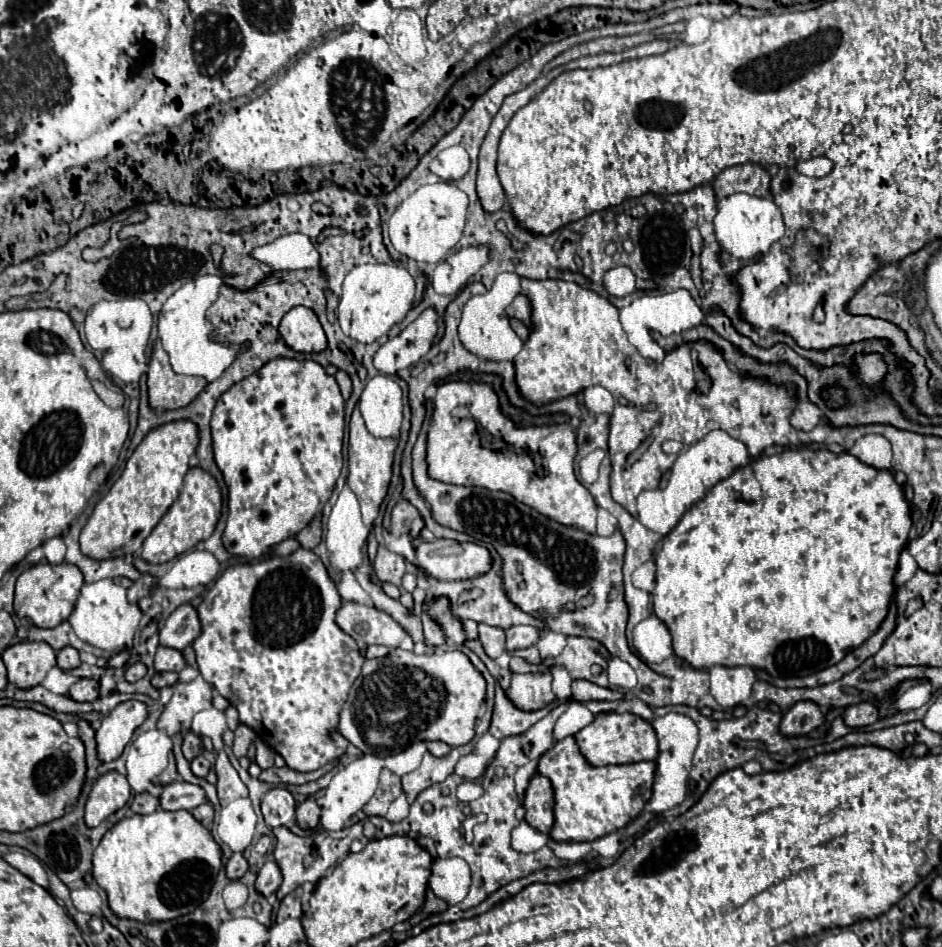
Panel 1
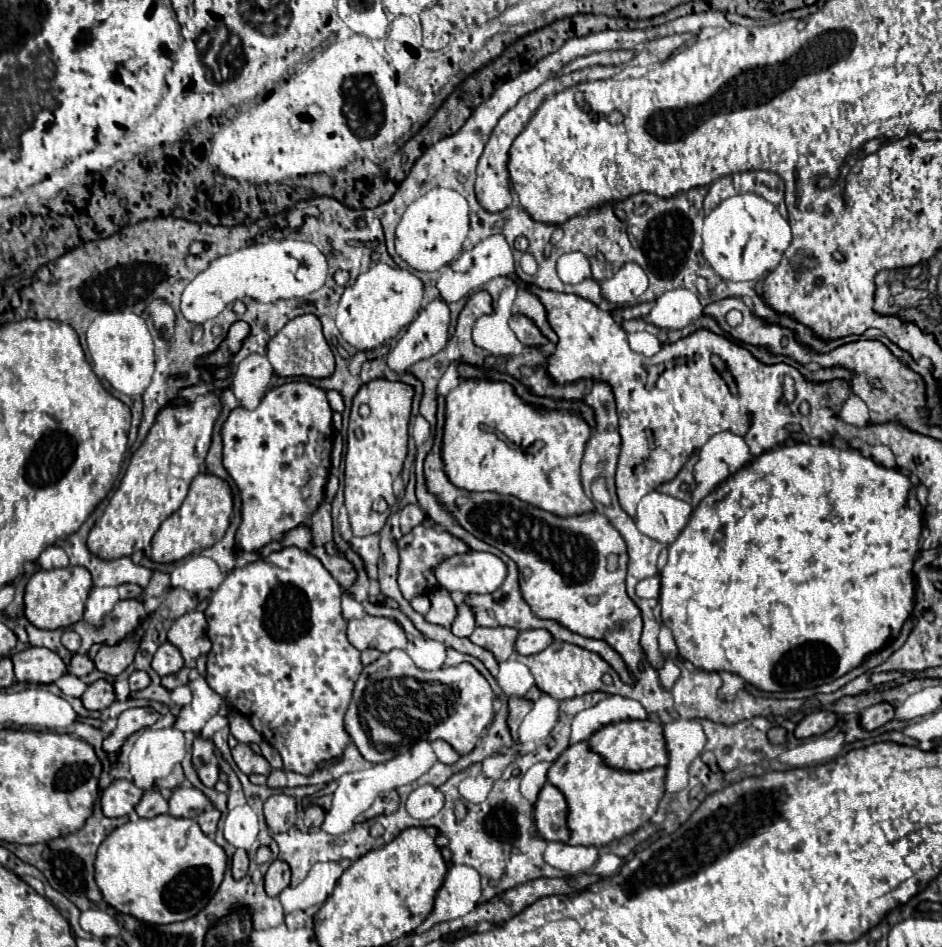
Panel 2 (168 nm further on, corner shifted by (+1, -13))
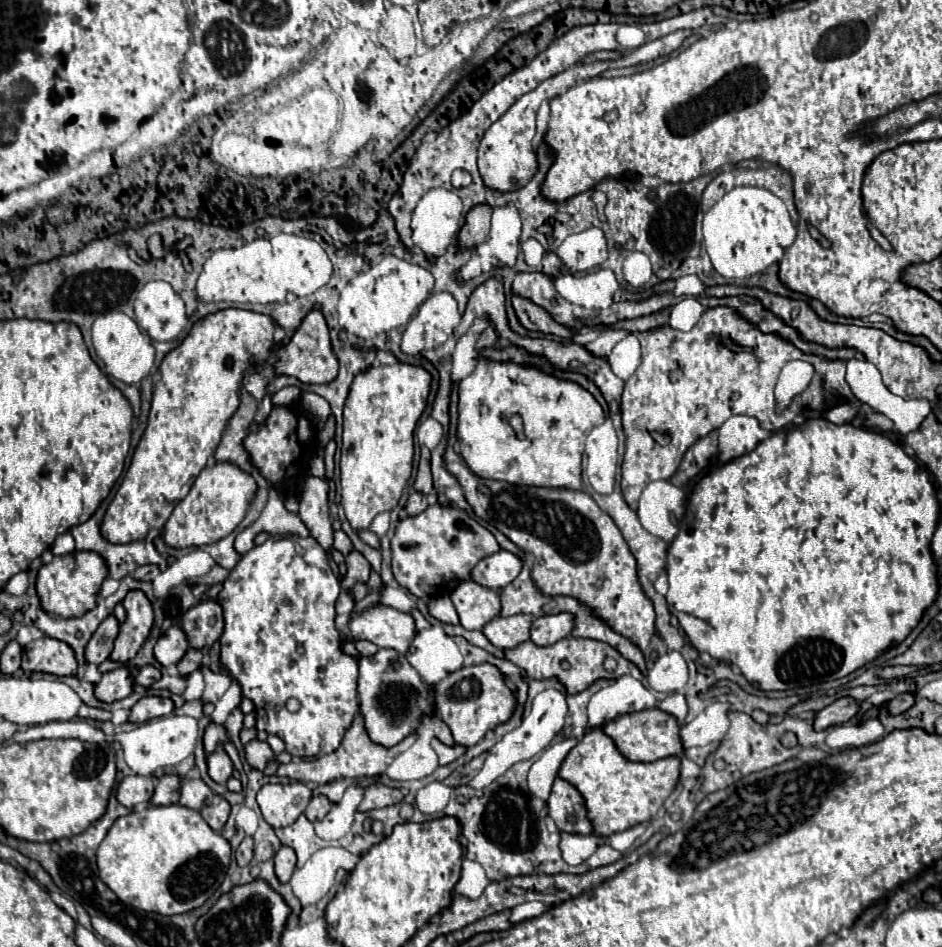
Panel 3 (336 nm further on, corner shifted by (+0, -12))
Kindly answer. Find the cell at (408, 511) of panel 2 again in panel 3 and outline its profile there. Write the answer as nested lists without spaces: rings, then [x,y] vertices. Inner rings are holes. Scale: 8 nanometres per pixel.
[[[413,492],[407,500],[407,514],[415,516],[417,512],[423,512],[427,508],[427,496],[421,492]]]

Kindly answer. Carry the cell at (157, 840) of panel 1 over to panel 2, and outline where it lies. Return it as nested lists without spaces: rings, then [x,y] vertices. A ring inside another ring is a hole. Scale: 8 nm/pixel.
[[[160,815],[114,829],[98,847],[96,885],[102,899],[144,923],[168,925],[198,915],[214,897],[226,871],[226,853],[202,833],[196,819]]]

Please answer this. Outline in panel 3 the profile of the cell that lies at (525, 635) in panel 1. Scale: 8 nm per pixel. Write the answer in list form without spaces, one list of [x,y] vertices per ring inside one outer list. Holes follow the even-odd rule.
[[[571,612],[541,616],[531,626],[531,640],[537,646],[549,646],[561,638],[567,638],[573,626],[575,626],[575,616]]]

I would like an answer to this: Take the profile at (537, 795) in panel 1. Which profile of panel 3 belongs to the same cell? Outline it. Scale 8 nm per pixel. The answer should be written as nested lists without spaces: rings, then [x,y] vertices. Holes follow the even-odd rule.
[[[557,778],[547,800],[549,816],[555,820],[561,832],[575,832],[575,834],[591,834],[593,826],[587,818],[585,800],[579,790],[563,778]]]

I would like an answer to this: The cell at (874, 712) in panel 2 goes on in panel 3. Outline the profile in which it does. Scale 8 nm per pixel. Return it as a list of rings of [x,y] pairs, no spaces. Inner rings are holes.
[[[905,692],[905,694],[899,694],[897,698],[893,698],[887,704],[887,710],[889,710],[889,714],[897,716],[897,714],[903,714],[905,710],[909,710],[913,704],[915,704],[915,696],[909,694],[909,692]]]

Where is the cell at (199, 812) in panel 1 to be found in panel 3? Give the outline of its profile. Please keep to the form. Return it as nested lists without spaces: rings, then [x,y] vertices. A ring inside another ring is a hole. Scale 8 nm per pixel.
[[[219,798],[219,800],[215,800],[215,804],[205,806],[205,808],[201,810],[201,816],[203,816],[203,820],[205,820],[215,832],[221,832],[223,826],[225,826],[225,822],[227,822],[227,818],[229,818],[229,812],[231,812],[229,802],[227,802],[225,798]]]

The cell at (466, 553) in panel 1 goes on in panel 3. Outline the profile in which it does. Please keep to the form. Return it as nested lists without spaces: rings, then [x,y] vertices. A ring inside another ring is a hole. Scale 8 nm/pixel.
[[[501,550],[493,556],[487,556],[473,568],[473,580],[487,588],[505,588],[517,578],[521,566],[523,562],[515,554]]]

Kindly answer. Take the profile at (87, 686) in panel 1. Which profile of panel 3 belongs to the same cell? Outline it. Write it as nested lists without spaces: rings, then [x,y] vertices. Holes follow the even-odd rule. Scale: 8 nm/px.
[[[125,666],[105,672],[101,682],[95,686],[95,696],[101,702],[115,702],[129,696],[131,692],[133,692],[133,676]]]

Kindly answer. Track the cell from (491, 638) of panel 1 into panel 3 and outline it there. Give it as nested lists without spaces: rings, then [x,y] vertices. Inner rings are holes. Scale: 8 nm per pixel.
[[[517,614],[517,616],[495,616],[485,628],[483,634],[487,640],[497,648],[515,648],[517,644],[529,640],[529,628],[531,628],[533,616],[529,614]]]

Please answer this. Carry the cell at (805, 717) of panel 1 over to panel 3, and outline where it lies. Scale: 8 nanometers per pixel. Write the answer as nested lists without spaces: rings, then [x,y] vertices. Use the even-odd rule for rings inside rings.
[[[845,696],[845,698],[835,700],[827,708],[823,708],[821,712],[817,712],[813,726],[815,726],[815,730],[825,730],[835,724],[843,724],[843,722],[851,720],[857,712],[859,712],[859,702],[855,698]]]

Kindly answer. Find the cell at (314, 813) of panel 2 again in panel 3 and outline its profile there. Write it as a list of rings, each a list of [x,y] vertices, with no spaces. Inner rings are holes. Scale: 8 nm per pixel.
[[[319,794],[319,796],[313,796],[313,798],[311,798],[311,802],[309,802],[307,810],[305,810],[305,816],[307,816],[311,822],[315,822],[315,820],[323,820],[323,818],[327,816],[329,808],[331,808],[329,798]]]

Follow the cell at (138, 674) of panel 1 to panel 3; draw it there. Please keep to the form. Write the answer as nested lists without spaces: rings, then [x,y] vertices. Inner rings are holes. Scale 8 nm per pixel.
[[[151,664],[141,666],[137,670],[137,674],[135,674],[135,682],[141,684],[141,686],[145,686],[145,688],[149,688],[151,684],[155,684],[157,680],[161,680],[161,670],[155,668],[155,666],[151,666]]]

